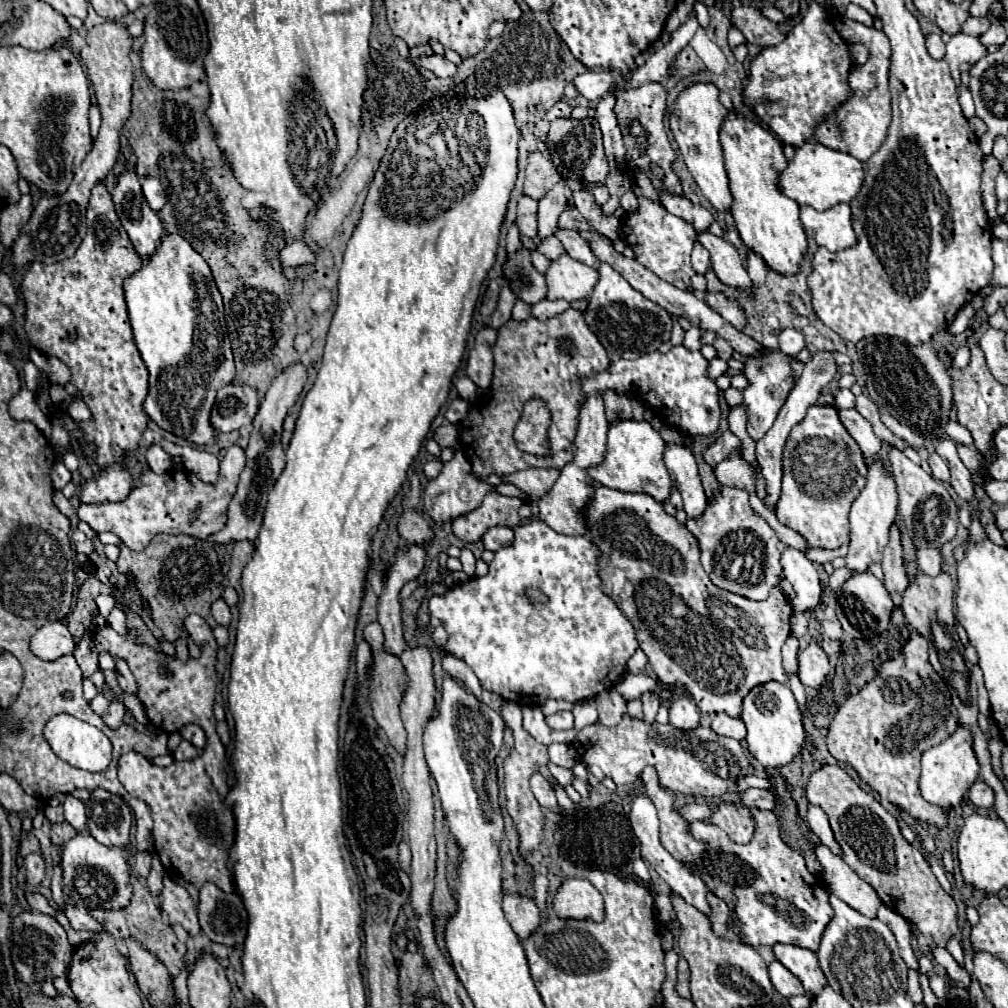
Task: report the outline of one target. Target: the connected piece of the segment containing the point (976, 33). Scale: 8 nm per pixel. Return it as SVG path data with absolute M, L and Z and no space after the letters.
M970 17L962 26L961 32L974 37L979 37L991 26L987 17Z

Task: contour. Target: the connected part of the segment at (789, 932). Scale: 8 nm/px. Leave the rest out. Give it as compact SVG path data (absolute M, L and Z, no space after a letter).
M753 811L753 815L755 815L755 837L747 845L731 843L725 831L721 831L715 825L707 825L703 821L695 821L691 825L691 833L699 841L709 841L719 851L739 855L759 873L759 879L755 879L753 885L735 889L737 897L735 913L741 921L741 941L753 947L775 945L779 941L817 951L819 939L833 917L827 891L825 889L819 891L817 897L815 883L805 879L805 875L809 877L805 859L801 857L801 853L785 845L785 841L779 837L779 823L773 811Z

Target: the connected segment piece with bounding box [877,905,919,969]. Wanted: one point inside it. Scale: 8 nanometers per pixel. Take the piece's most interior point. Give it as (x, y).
(900, 927)

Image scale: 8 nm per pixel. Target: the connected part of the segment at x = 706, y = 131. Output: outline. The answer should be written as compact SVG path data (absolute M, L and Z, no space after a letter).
M695 83L685 91L681 91L681 95L675 101L675 111L671 113L669 119L671 131L675 135L675 141L679 143L679 151L685 159L689 173L699 185L703 197L717 211L729 211L733 203L733 195L729 191L729 179L723 167L723 149L719 143L719 131L727 115L729 109L723 107L723 103L719 101L719 89L711 83Z

